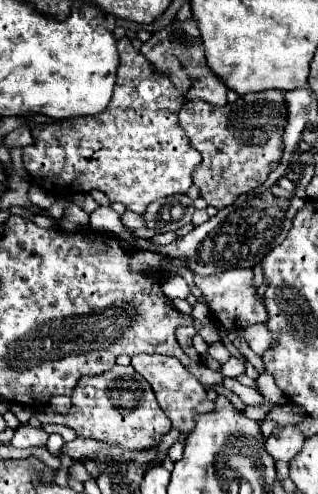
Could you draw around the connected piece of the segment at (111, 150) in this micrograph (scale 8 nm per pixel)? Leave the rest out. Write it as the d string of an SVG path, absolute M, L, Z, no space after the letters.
M127 37L117 41L117 49L121 65L117 69L117 83L107 109L91 117L31 125L31 135L35 141L31 149L23 149L23 163L31 179L45 189L49 189L49 183L53 183L55 175L57 179L79 191L99 189L111 201L123 203L129 211L143 215L149 203L167 195L189 191L189 187L193 185L193 171L197 169L197 165L201 165L201 153L189 143L187 133L179 125L177 115L183 103L169 75L157 71L147 61L147 57L131 45Z

